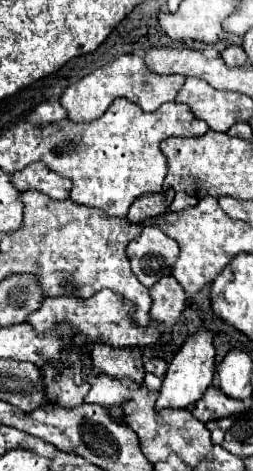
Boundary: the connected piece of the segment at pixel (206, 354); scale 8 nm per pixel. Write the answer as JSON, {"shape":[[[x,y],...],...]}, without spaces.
{"shape":[[[198,331],[194,337],[190,337],[184,347],[176,353],[172,363],[166,369],[166,375],[162,379],[162,387],[158,391],[156,399],[156,409],[166,409],[166,407],[192,407],[194,401],[198,401],[208,385],[212,383],[214,375],[214,345],[212,345],[212,335],[208,331]]]}

